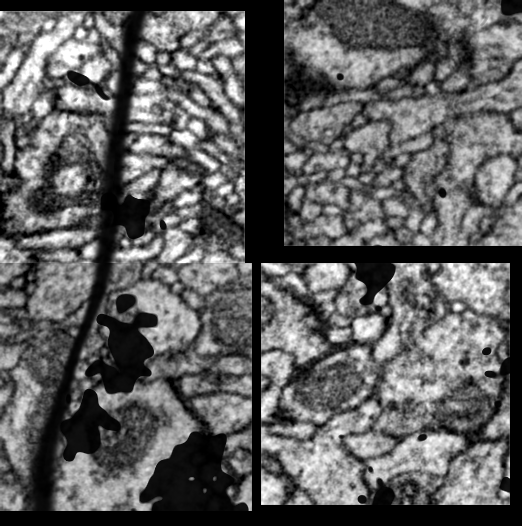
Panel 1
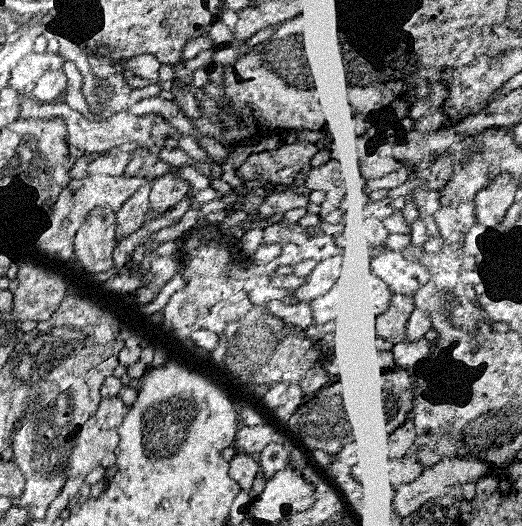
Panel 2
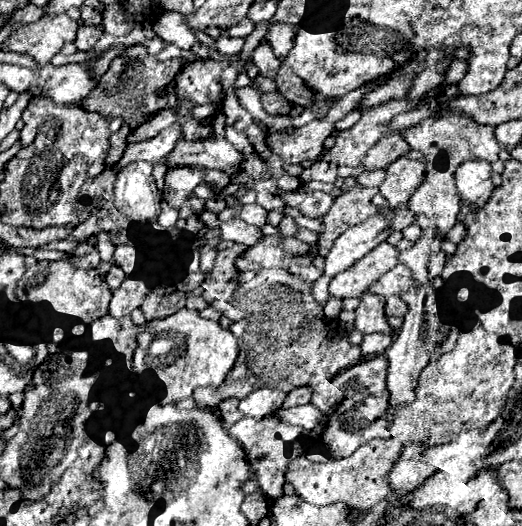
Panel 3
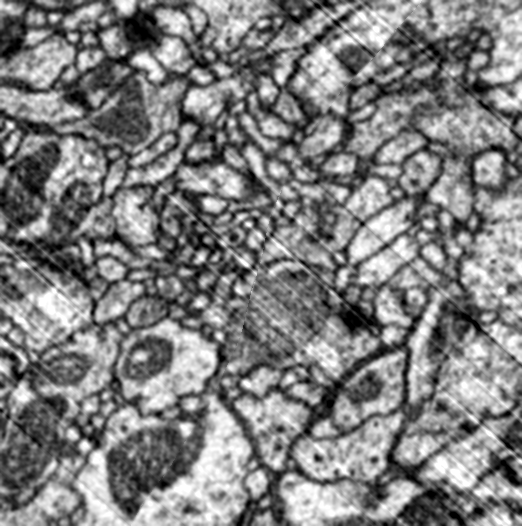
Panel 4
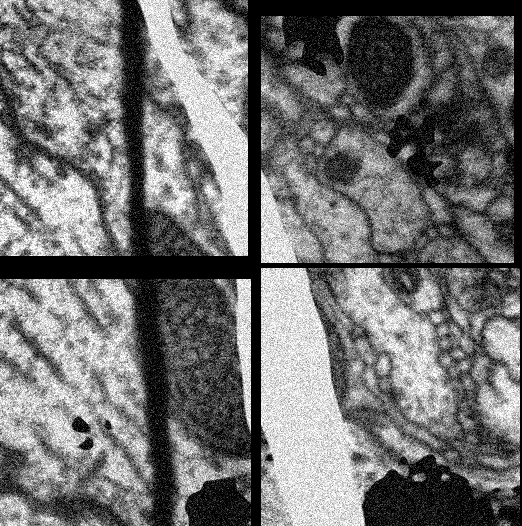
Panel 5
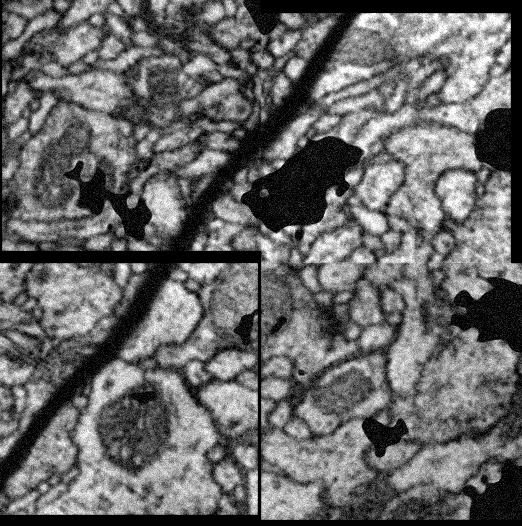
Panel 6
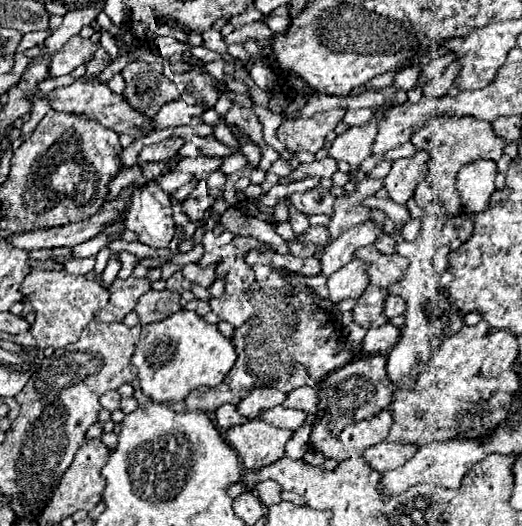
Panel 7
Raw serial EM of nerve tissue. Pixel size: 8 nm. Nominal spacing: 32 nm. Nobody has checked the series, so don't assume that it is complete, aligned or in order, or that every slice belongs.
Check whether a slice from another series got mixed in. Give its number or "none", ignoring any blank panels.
5

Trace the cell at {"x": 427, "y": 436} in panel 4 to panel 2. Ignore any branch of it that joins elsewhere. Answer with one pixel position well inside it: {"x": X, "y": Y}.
{"x": 397, "y": 472}

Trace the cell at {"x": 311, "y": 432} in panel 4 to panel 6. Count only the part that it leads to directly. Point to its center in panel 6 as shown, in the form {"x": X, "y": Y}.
{"x": 300, "y": 431}

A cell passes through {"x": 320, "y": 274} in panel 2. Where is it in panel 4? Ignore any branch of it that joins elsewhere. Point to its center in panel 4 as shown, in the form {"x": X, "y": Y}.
{"x": 378, "y": 232}

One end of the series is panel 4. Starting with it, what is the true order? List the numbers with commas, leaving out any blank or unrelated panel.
4, 3, 6, 7, 1, 2

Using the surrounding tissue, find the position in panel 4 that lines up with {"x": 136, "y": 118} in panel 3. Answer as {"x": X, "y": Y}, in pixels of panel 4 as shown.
{"x": 135, "y": 142}

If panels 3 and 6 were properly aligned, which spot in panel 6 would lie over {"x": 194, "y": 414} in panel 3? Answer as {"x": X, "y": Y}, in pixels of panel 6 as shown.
{"x": 160, "y": 375}

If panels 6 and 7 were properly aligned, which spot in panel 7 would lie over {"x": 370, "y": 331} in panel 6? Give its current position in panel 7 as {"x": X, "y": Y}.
{"x": 373, "y": 333}

